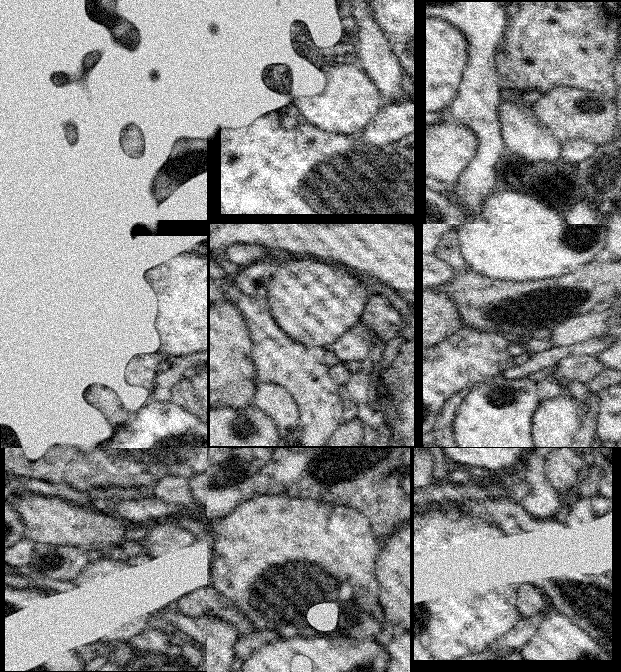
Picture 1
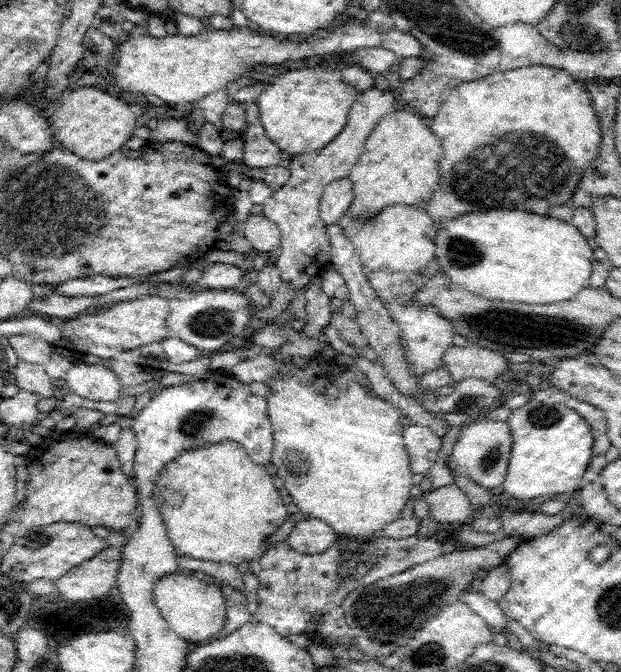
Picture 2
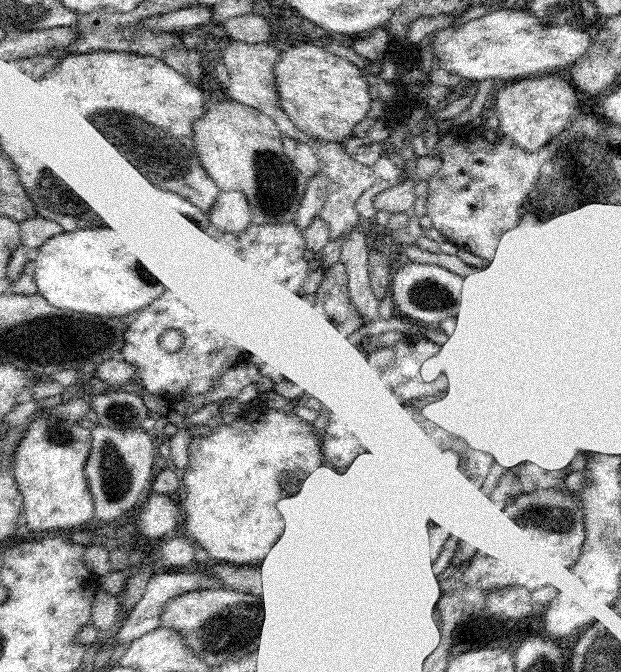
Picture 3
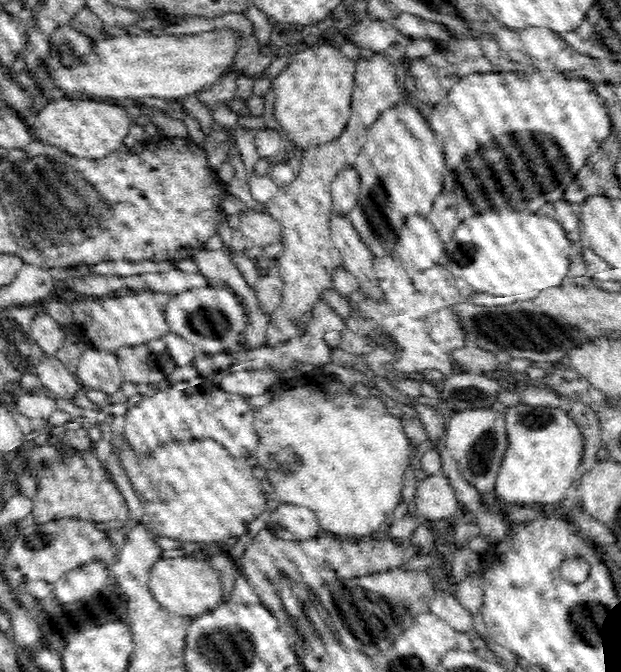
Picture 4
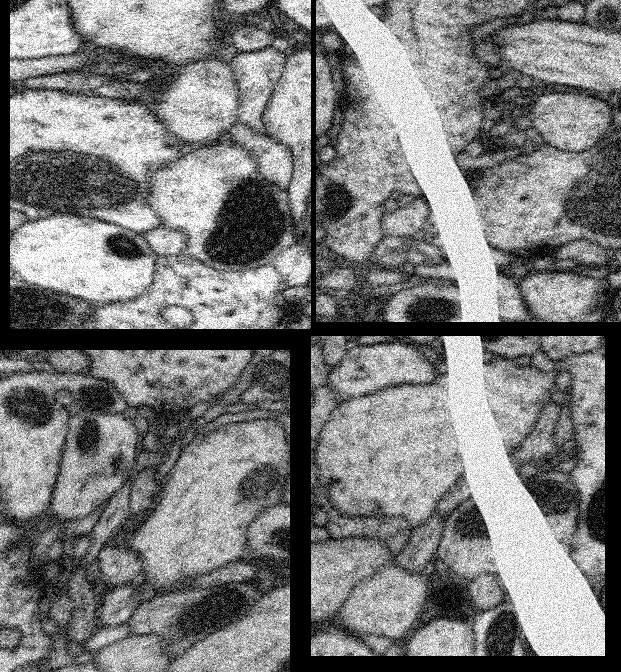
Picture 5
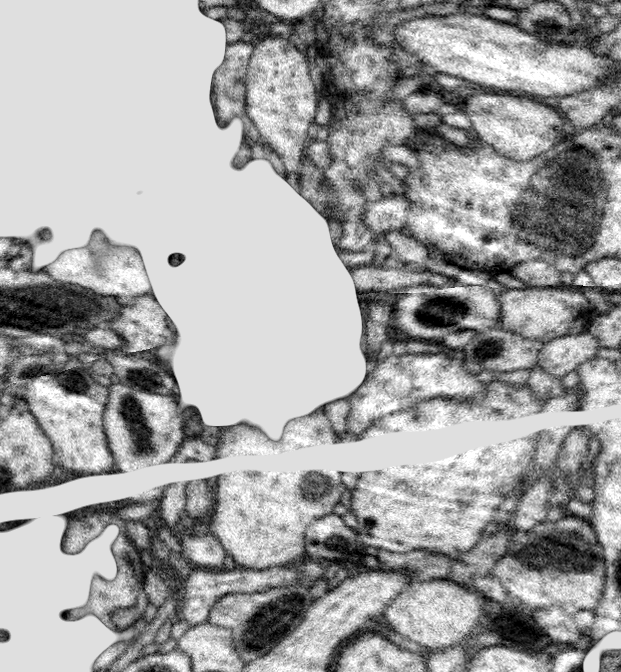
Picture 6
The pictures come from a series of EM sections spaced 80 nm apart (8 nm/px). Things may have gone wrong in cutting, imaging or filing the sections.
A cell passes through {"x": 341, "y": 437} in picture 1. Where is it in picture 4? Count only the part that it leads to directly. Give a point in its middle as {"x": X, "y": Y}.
{"x": 262, "y": 228}

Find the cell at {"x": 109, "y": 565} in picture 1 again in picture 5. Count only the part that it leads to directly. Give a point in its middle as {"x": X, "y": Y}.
{"x": 559, "y": 342}

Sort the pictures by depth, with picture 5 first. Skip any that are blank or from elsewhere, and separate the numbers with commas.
5, 6, 3, 4, 2, 1

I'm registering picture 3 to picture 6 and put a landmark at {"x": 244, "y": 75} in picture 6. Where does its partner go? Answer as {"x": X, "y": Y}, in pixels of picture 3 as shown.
{"x": 272, "y": 72}

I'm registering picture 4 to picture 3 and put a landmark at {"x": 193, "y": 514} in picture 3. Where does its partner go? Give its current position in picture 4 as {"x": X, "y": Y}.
{"x": 396, "y": 494}

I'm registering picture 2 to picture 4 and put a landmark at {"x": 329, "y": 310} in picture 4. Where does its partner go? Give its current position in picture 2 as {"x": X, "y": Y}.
{"x": 316, "y": 310}

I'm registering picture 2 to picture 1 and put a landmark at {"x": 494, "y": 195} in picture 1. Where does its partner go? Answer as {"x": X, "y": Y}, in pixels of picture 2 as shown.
{"x": 127, "y": 637}

